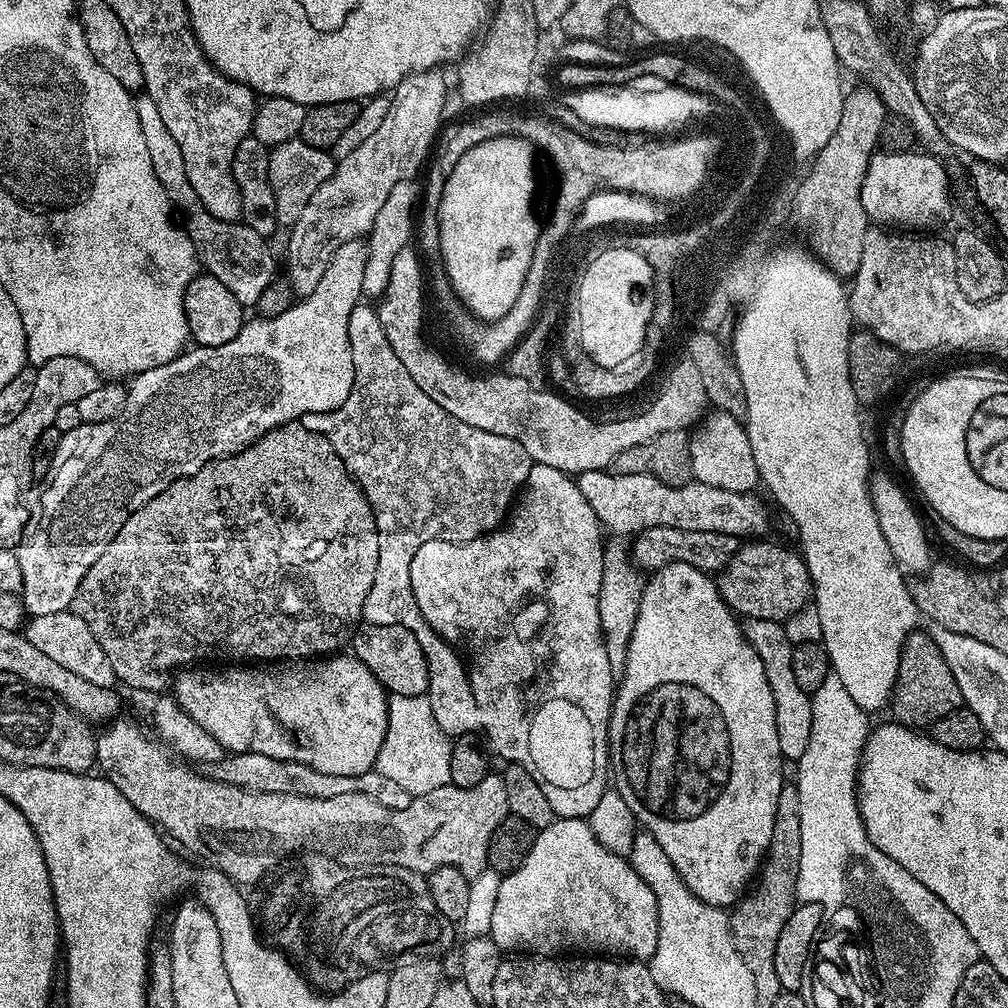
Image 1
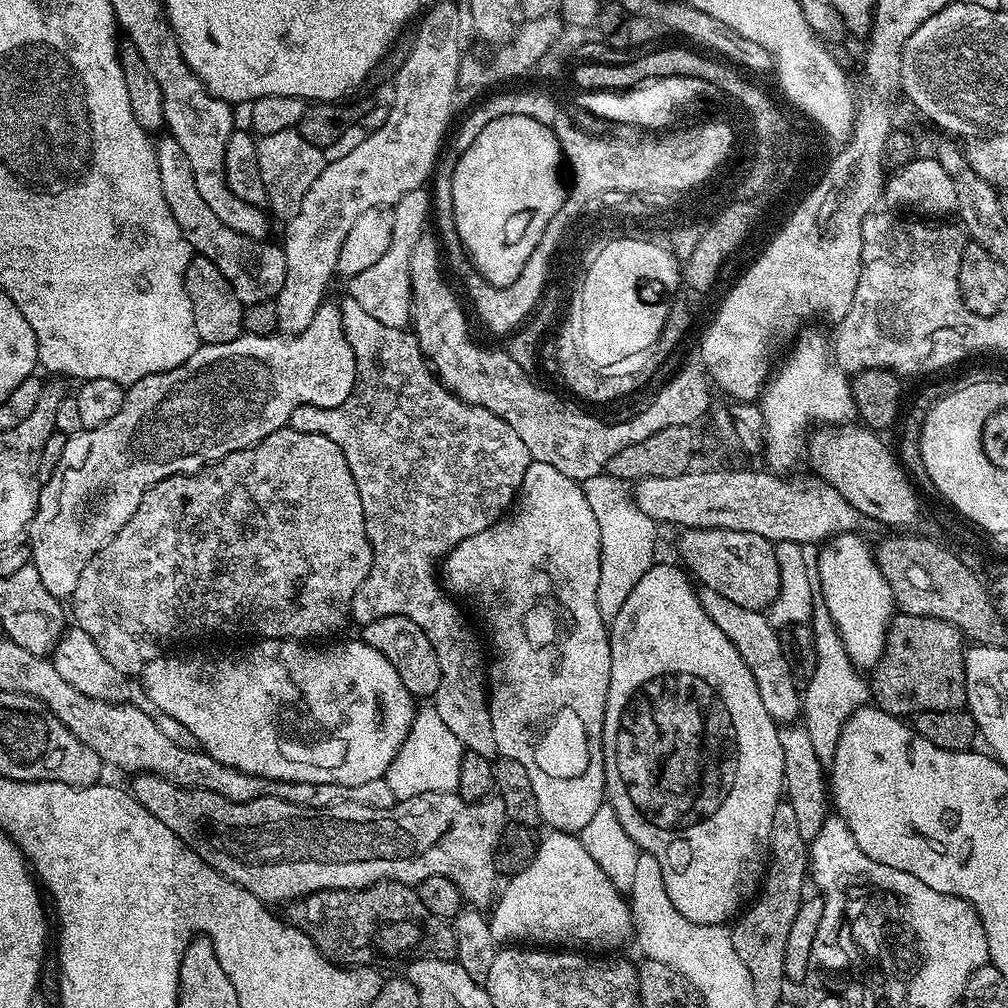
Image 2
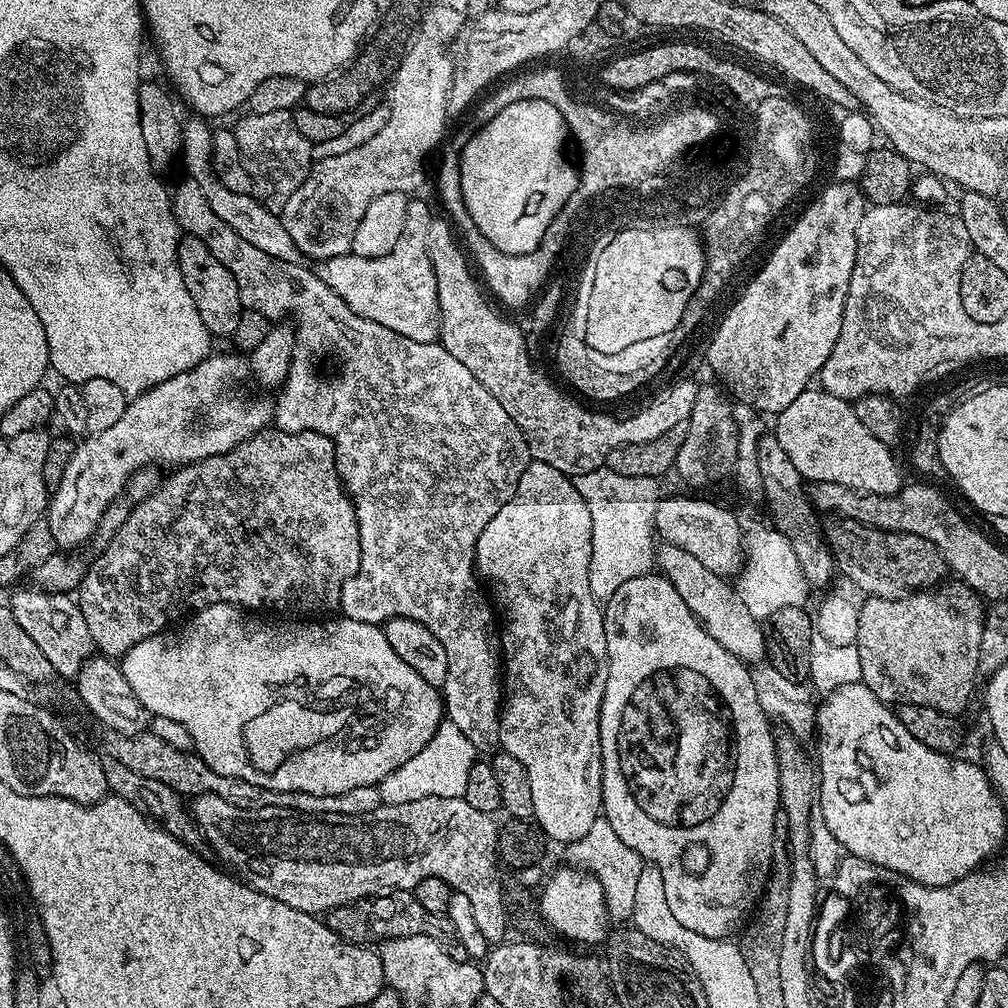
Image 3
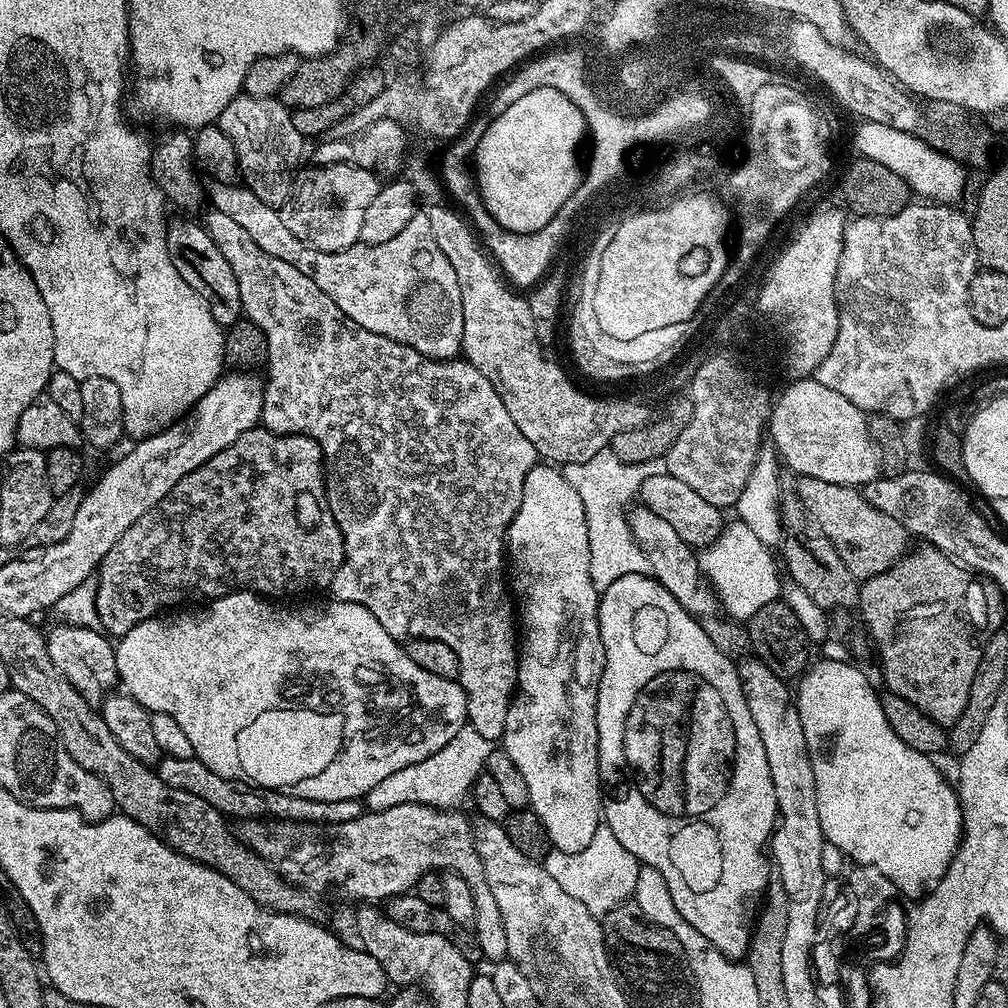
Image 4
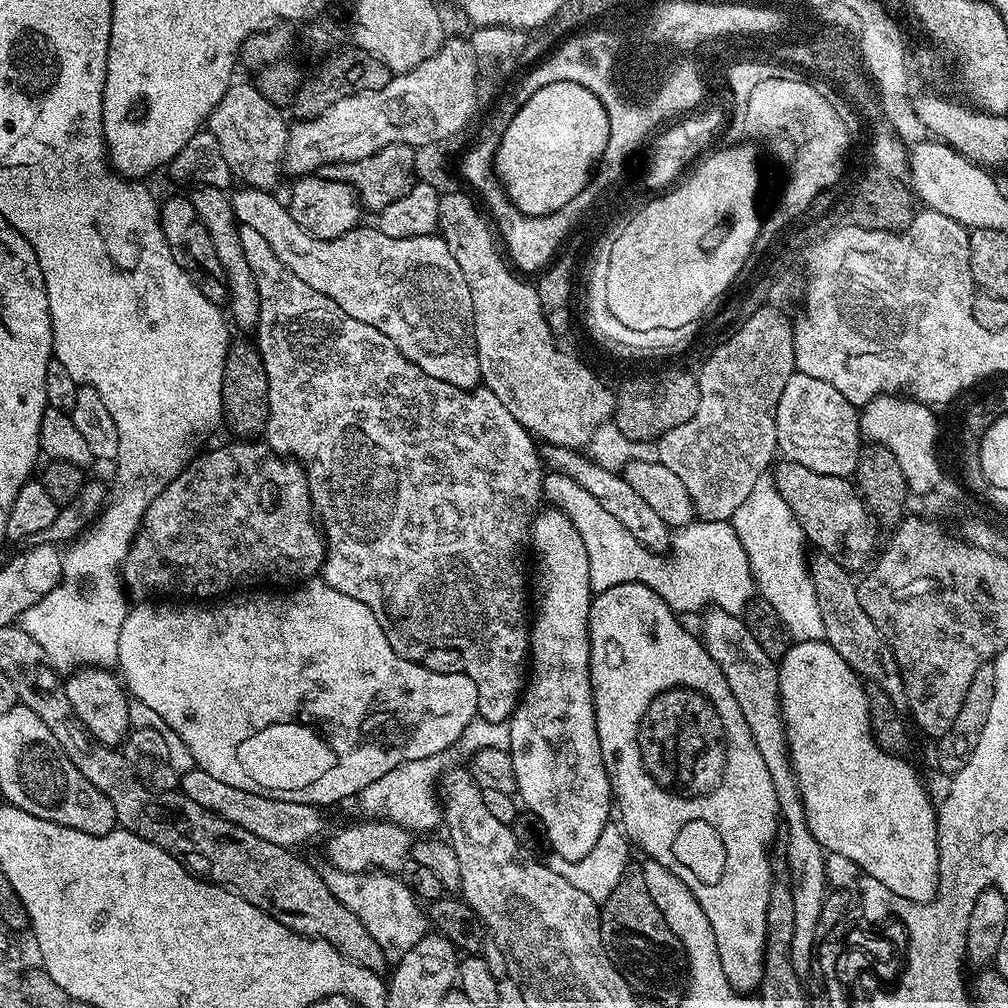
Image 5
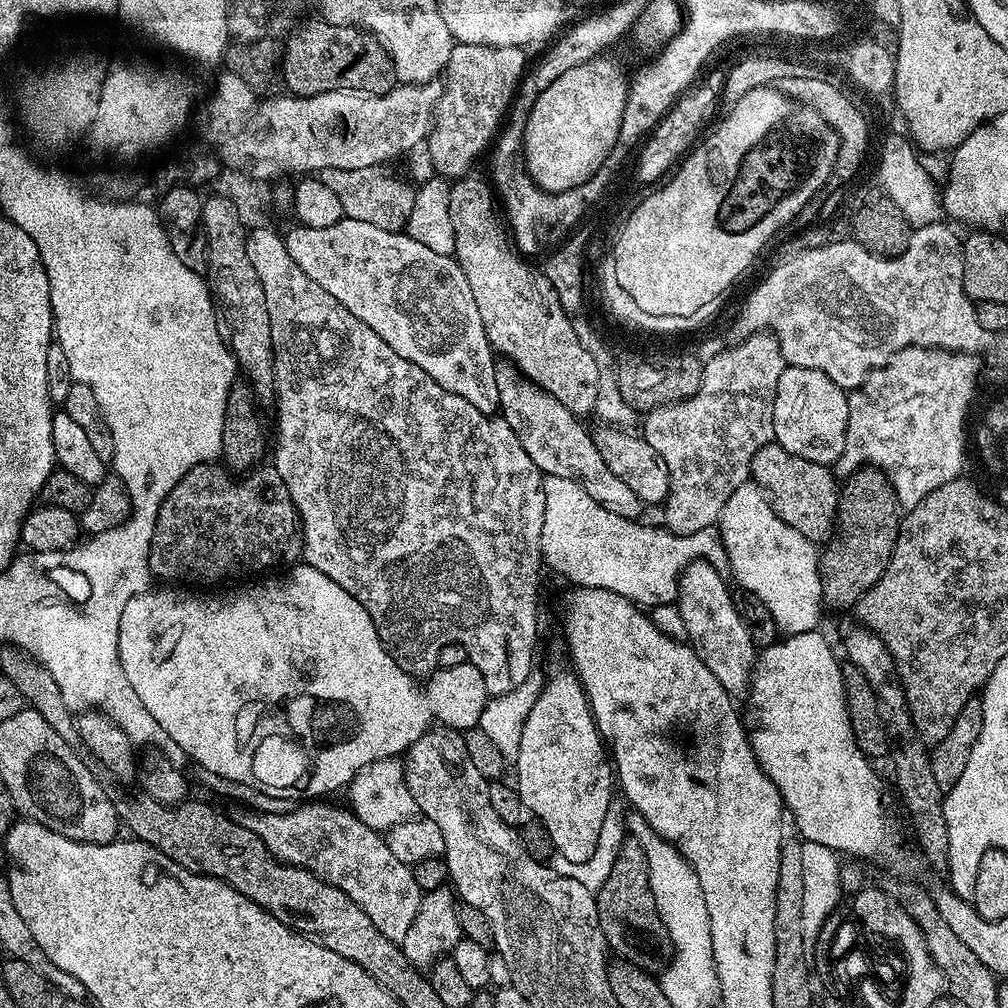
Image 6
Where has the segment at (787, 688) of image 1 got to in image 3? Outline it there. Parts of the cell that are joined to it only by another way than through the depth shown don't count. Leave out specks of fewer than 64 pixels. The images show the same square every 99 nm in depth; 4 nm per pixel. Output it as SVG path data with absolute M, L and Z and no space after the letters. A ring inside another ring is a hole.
M661 543L654 552L654 564L660 575L664 576L678 590L682 602L694 614L694 618L704 625L706 634L718 642L730 654L734 654L739 660L743 660L749 666L755 666L761 659L765 659L764 630L761 621L750 614L746 602L735 590L735 587L725 577L714 574L714 570L702 566L698 558L693 558L687 550L678 550L678 546Z

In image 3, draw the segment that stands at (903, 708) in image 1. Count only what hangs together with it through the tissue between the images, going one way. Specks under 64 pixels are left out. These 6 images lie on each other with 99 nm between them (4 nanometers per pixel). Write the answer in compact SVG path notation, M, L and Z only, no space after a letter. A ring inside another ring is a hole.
M963 582L949 588L933 586L927 590L909 592L907 596L891 600L881 596L868 596L858 614L858 634L855 642L858 663L862 665L861 681L883 704L913 704L934 706L934 710L947 716L959 717L972 700L972 691L980 676L978 646L982 642L985 601L979 592Z

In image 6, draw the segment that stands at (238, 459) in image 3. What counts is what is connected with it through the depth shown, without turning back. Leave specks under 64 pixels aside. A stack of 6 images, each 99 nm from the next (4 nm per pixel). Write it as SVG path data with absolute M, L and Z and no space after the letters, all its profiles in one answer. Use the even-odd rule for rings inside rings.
M213 462L194 466L194 470L190 470L180 479L178 486L174 486L174 490L170 490L170 494L162 502L162 506L158 510L156 529L152 535L152 549L148 555L148 567L151 568L153 577L157 581L176 582L172 580L181 580L184 583L181 585L184 586L191 585L188 584L191 580L196 584L216 584L219 580L226 579L227 576L240 576L243 572L264 572L267 568L281 567L280 569L283 569L285 566L295 565L301 559L302 537L300 534L300 515L290 498L290 490L286 490L286 482L282 482L282 478L278 474L275 466L264 467L257 466L251 472L245 472L235 476L228 471L227 467Z

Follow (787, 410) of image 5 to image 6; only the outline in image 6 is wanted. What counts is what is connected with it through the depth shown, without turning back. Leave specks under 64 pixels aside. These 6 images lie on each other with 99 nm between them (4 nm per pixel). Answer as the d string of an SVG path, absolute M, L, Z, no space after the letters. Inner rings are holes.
M785 367L782 378L778 378L778 394L774 398L774 440L790 454L798 458L806 458L810 462L818 462L829 466L844 449L844 435L848 421L848 392L840 388L822 370L806 370L805 368Z

